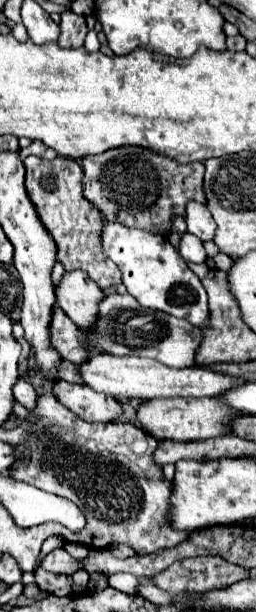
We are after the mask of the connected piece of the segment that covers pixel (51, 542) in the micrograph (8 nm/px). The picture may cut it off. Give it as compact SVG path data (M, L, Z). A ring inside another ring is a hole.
M53 536L48 538L42 545L42 549L40 552L40 555L37 559L36 568L39 567L42 559L50 552L52 552L55 548L61 548L64 545L64 540L62 540L60 537Z

